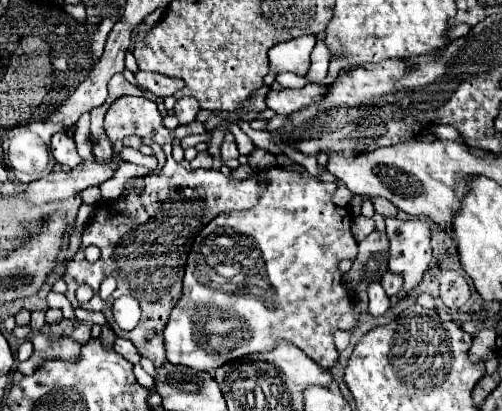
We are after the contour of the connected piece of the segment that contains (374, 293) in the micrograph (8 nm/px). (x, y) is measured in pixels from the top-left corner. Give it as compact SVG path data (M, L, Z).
M380 282L368 286L368 296L370 296L370 306L368 306L370 314L380 316L390 308L390 300L388 300L388 296L386 296L386 292L384 292Z

